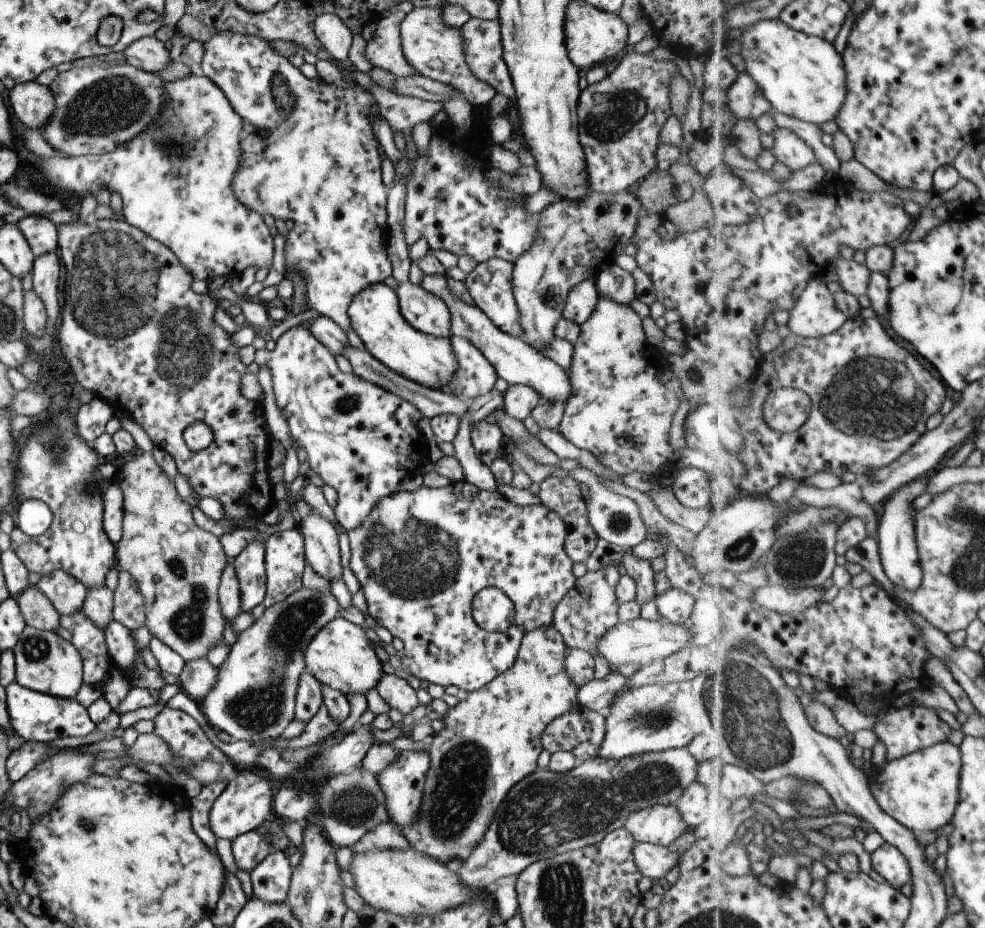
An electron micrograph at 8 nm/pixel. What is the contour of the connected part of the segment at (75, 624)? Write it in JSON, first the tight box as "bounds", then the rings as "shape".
{"bounds":[55,610,114,686],"shape":[[[78,610],[72,616],[60,615],[60,626],[55,633],[71,642],[80,652],[83,683],[88,686],[101,685],[106,672],[110,670],[110,662],[114,662],[107,649],[105,630]]]}

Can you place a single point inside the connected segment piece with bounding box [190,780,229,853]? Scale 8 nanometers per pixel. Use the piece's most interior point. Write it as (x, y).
(200, 806)

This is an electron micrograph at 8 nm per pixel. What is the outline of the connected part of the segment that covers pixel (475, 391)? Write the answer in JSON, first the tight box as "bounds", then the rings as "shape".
{"bounds":[441,336,498,402],"shape":[[[451,336],[452,352],[458,360],[458,368],[450,380],[450,384],[441,390],[452,392],[469,402],[474,398],[494,392],[498,380],[496,370],[489,360],[470,342],[464,338]]]}

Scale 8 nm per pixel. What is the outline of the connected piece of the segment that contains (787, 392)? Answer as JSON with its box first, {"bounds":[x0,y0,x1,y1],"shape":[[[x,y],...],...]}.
{"bounds":[762,387,813,433],"shape":[[[796,387],[776,389],[768,397],[762,418],[770,428],[791,433],[800,430],[810,420],[813,398]]]}

